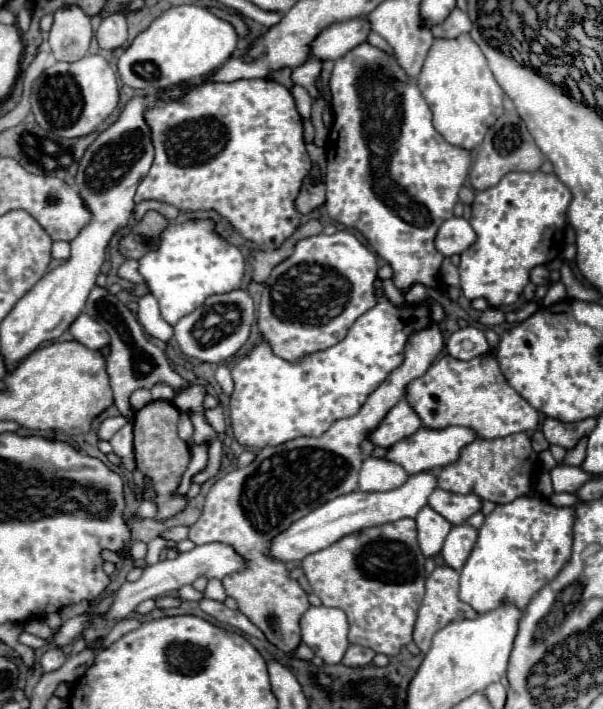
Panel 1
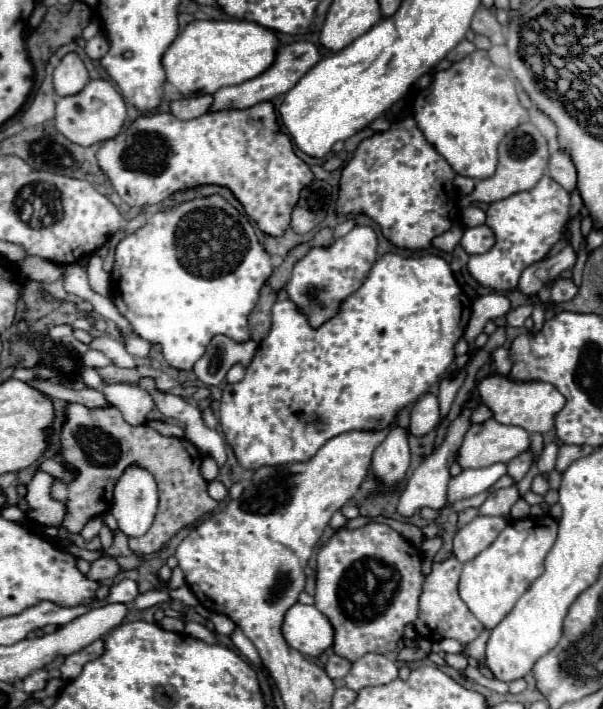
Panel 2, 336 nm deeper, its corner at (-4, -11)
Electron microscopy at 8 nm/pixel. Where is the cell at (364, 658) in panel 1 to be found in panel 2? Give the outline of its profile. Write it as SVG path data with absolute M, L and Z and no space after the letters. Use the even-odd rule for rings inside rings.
M331 654L329 660L327 660L327 666L325 666L325 672L327 672L333 680L337 680L337 678L343 678L343 676L349 672L349 668L351 668L351 662L349 662L347 658L337 656L337 654Z

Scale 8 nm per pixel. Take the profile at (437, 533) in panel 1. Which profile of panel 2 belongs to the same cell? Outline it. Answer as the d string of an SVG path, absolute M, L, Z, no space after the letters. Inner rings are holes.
M465 410L457 420L451 422L451 426L447 430L447 436L445 436L445 442L437 450L433 450L433 454L411 474L411 478L405 484L405 488L401 490L399 504L397 504L397 510L403 516L412 516L423 507L431 508L431 510L441 510L447 504L447 484L449 484L449 478L451 478L449 476L449 468L455 462L457 448L461 446L461 440L463 440L463 436L465 436L469 426L471 426L471 422L469 422L469 410Z

